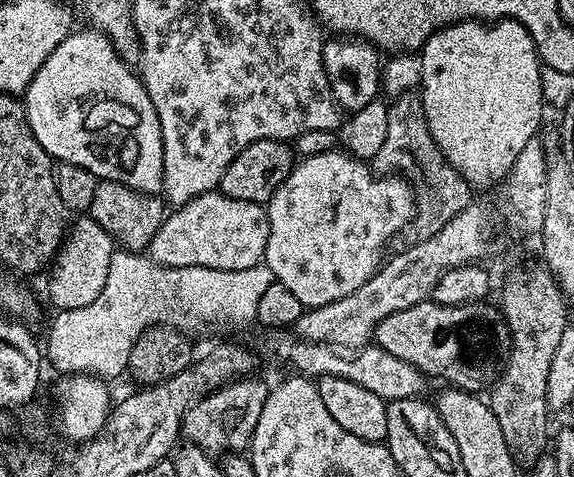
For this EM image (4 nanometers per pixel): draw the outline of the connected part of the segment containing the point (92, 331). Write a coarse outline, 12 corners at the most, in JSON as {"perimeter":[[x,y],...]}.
{"perimeter":[[117,250],[89,306],[56,311],[59,374],[124,375],[133,342],[255,320],[273,283]]}

